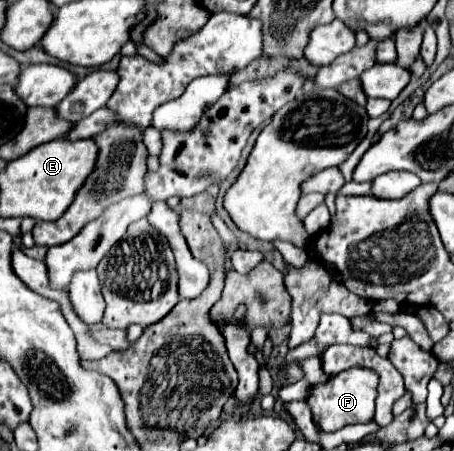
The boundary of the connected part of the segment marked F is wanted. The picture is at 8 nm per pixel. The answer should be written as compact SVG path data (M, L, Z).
M350 367L346 371L340 371L324 385L314 385L308 395L308 405L312 411L312 419L318 423L322 431L336 431L350 423L372 421L376 397L378 397L378 375L370 369Z

